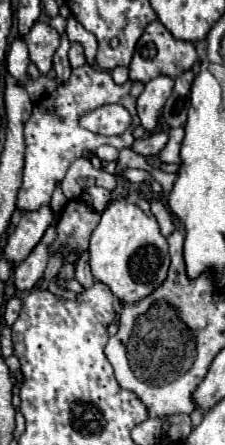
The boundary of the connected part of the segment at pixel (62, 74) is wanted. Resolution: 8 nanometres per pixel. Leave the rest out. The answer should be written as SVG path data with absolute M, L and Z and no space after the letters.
M63 35L61 37L61 45L59 45L59 49L55 51L55 57L53 57L53 69L57 73L57 81L59 83L67 81L69 79L69 73L71 73L67 51L69 51L69 39L67 39L67 35Z

